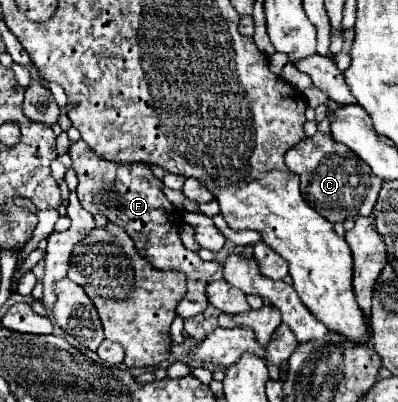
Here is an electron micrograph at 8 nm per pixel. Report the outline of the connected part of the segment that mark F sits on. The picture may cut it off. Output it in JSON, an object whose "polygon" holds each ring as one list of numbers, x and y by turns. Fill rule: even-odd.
{"polygon":[[79,139,69,147,69,155,73,159,73,169,79,179,77,197,81,205,89,213,93,215,101,213,111,223,125,229,129,237,135,241,135,247,139,249,139,253,155,269,177,269,187,275,187,293,177,303,179,317,185,319,185,317,195,317,203,313,209,305,205,289,211,281,211,275,219,269,219,263,203,261,199,259,197,253,183,247,179,239,181,215,163,195,163,181,151,173,151,167,147,163,131,163,131,165,117,167,111,161,103,161,89,149,89,145,83,139],[117,169,119,169,119,177,117,177]]}

